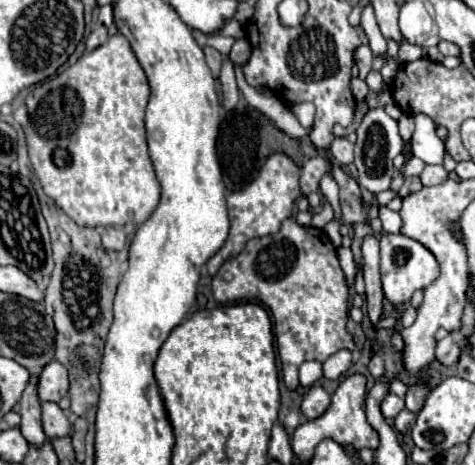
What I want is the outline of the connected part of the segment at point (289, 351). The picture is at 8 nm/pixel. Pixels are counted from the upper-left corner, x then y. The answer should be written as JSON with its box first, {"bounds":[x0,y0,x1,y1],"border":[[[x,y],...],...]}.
{"bounds":[212,217,354,389],"border":[[[294,217],[284,221],[284,231],[274,235],[250,239],[244,251],[236,259],[228,259],[218,273],[212,277],[212,293],[218,303],[232,301],[258,301],[266,305],[274,317],[274,335],[278,345],[278,355],[282,361],[282,375],[288,389],[298,387],[298,367],[304,361],[326,361],[340,349],[354,349],[352,337],[346,331],[348,321],[348,299],[350,287],[346,283],[346,275],[338,263],[336,247],[330,243],[328,235],[314,227],[302,227]]]}

